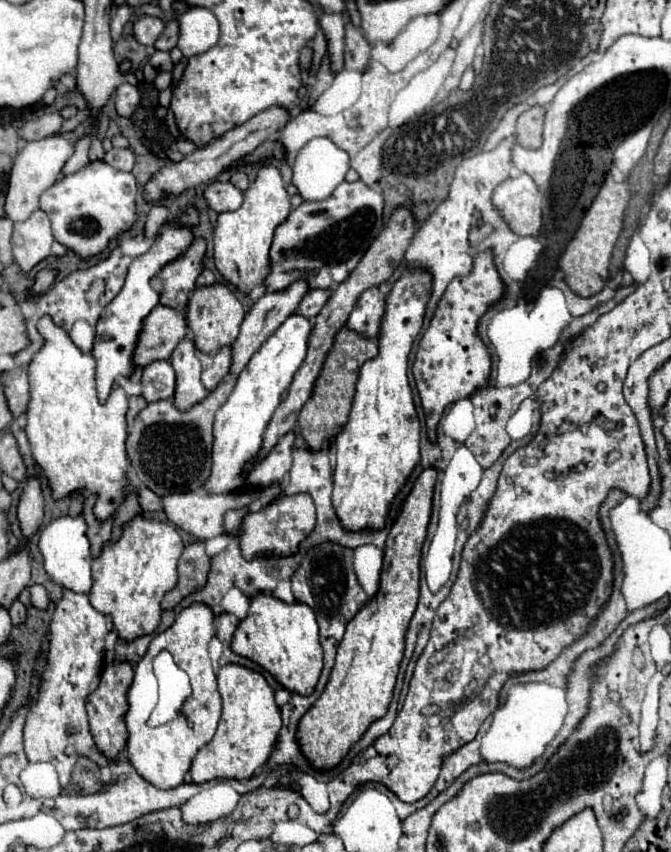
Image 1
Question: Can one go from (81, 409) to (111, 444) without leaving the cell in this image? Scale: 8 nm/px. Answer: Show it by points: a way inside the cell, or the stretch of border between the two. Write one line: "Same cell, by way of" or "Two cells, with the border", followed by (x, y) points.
Same cell, by way of (109, 440)

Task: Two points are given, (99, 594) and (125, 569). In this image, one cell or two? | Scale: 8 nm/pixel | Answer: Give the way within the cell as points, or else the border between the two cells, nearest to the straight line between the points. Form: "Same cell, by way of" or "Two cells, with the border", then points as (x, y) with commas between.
Same cell, by way of (108, 575)

